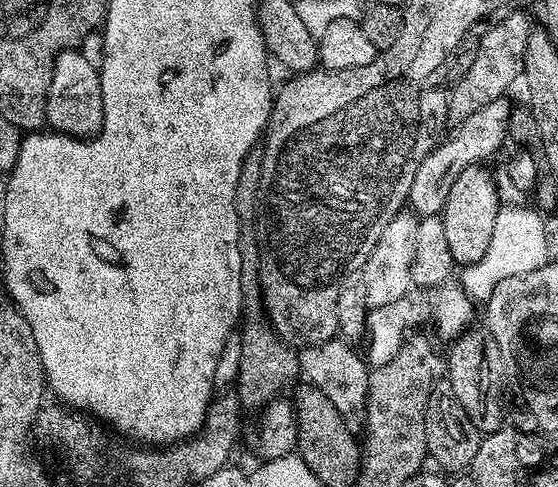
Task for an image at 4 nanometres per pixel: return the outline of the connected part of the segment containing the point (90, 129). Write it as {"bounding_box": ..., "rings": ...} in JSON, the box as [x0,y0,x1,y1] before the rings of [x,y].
{"bounding_box":[46,50,104,138],"rings":[[[78,50],[61,52],[54,59],[52,78],[46,91],[46,124],[53,131],[79,138],[98,135],[104,118],[104,102],[98,73],[96,65],[83,58]]]}

